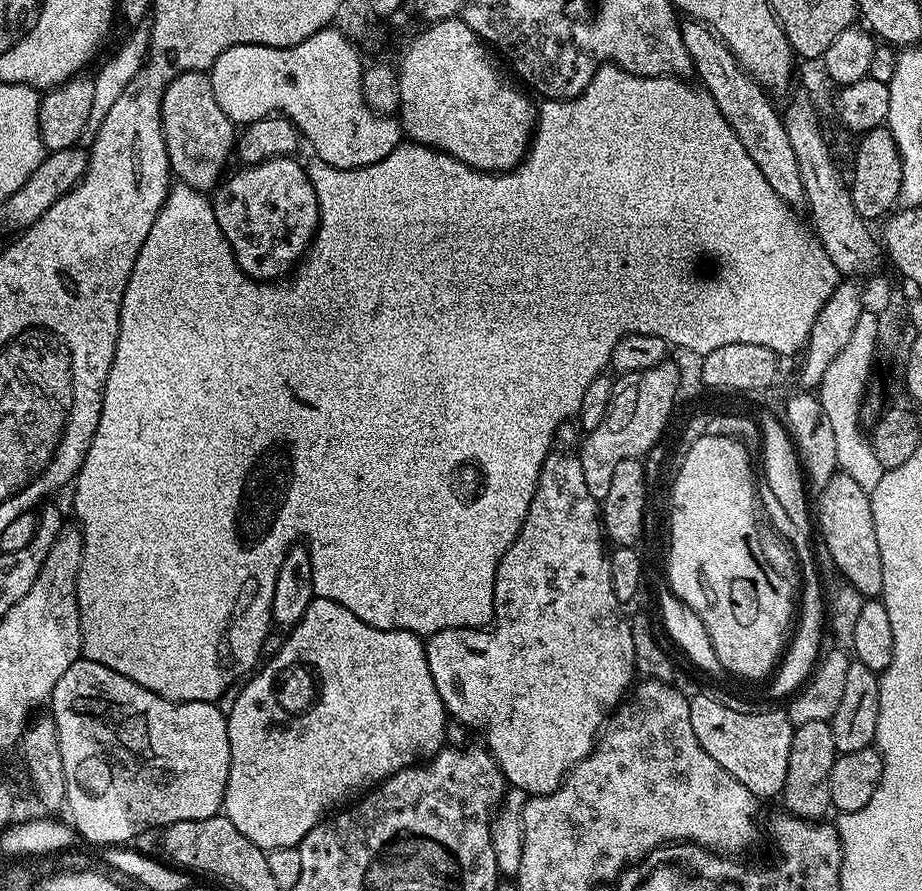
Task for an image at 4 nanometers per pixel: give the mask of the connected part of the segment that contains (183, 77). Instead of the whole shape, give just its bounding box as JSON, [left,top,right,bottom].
[162,72,234,189]

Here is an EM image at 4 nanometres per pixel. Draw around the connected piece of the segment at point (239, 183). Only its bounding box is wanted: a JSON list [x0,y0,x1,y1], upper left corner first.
[212,155,320,282]

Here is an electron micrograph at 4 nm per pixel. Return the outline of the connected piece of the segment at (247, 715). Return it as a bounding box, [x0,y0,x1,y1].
[222,598,446,850]

